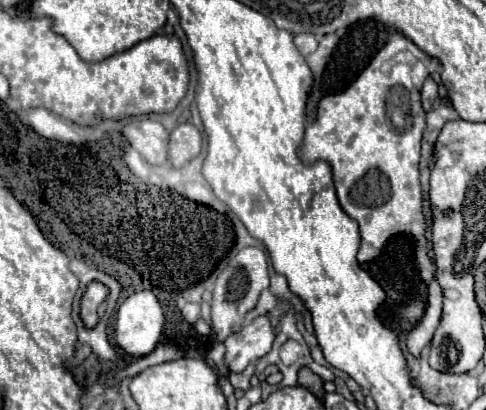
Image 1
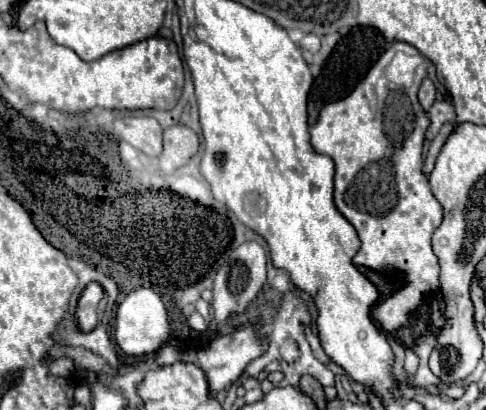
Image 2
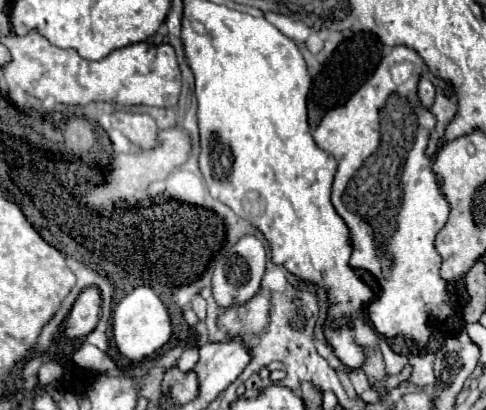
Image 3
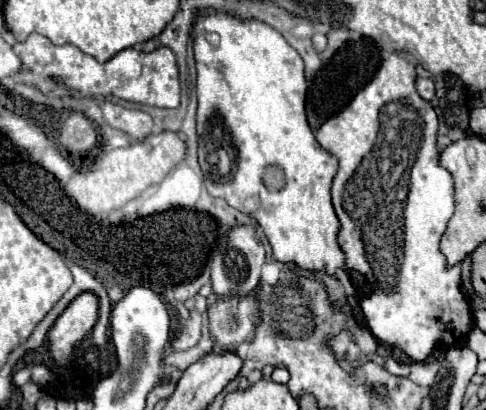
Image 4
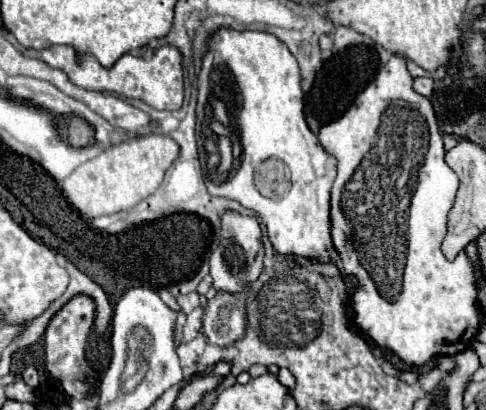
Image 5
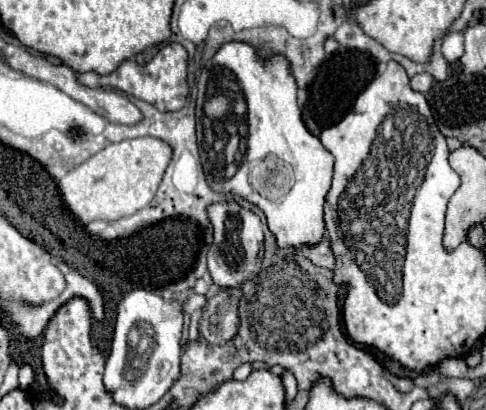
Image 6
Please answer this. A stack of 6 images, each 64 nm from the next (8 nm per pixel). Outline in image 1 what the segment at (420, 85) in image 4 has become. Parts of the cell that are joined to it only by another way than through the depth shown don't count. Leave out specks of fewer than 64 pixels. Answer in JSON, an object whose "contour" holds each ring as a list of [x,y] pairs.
{"contour":[[[426,78],[424,86],[422,86],[422,106],[428,112],[432,108],[432,102],[438,98],[438,86],[432,78]]]}

